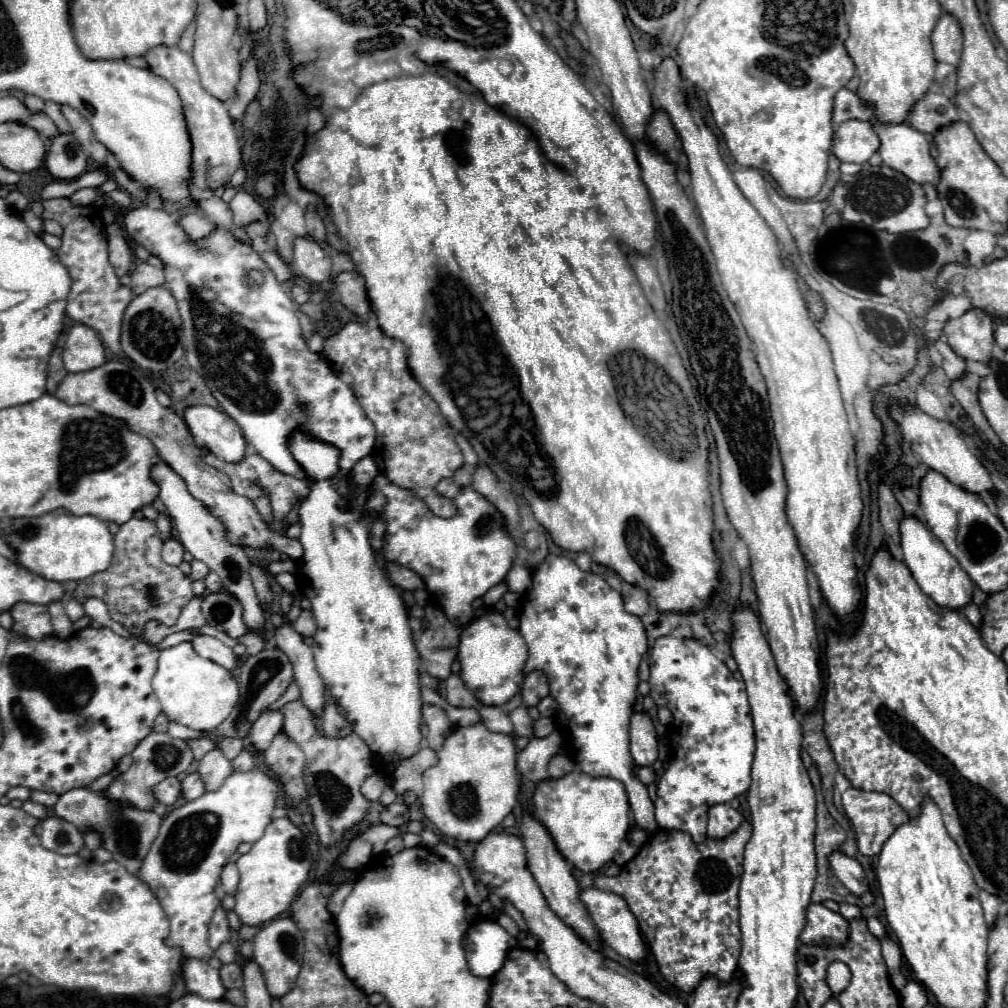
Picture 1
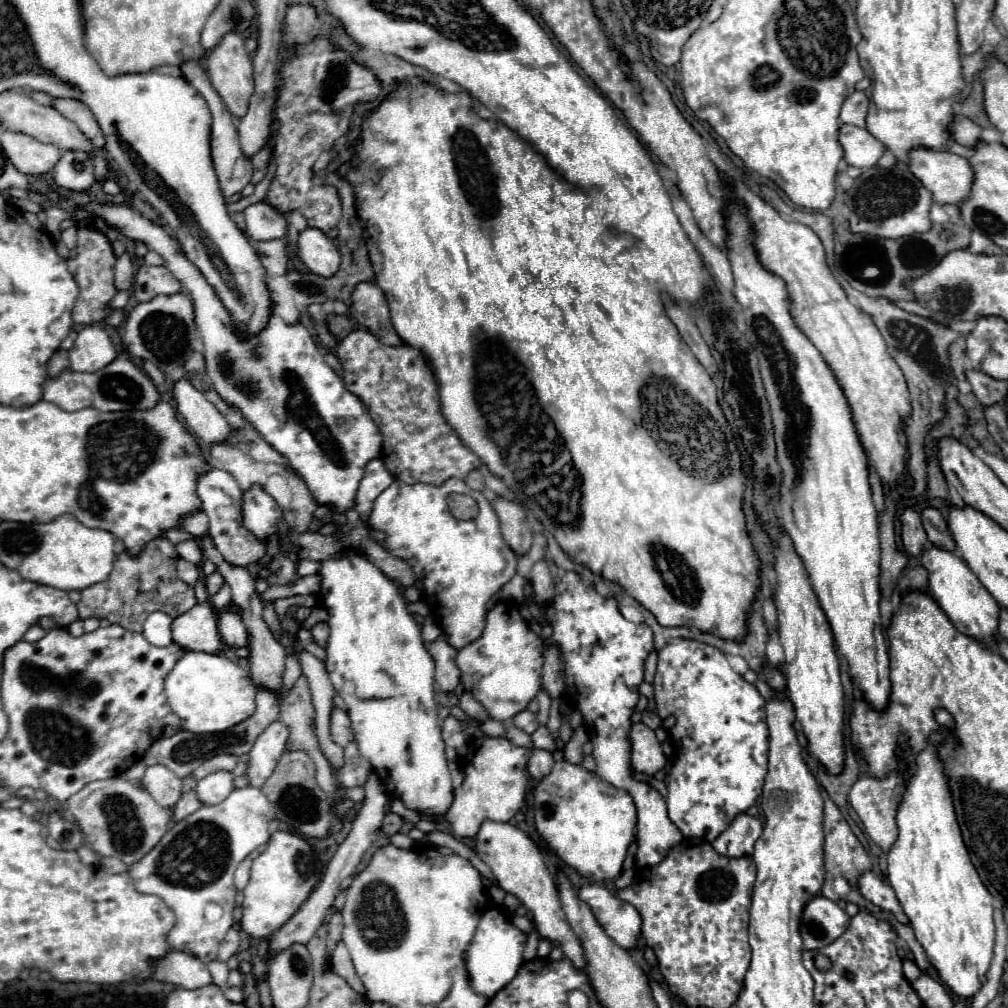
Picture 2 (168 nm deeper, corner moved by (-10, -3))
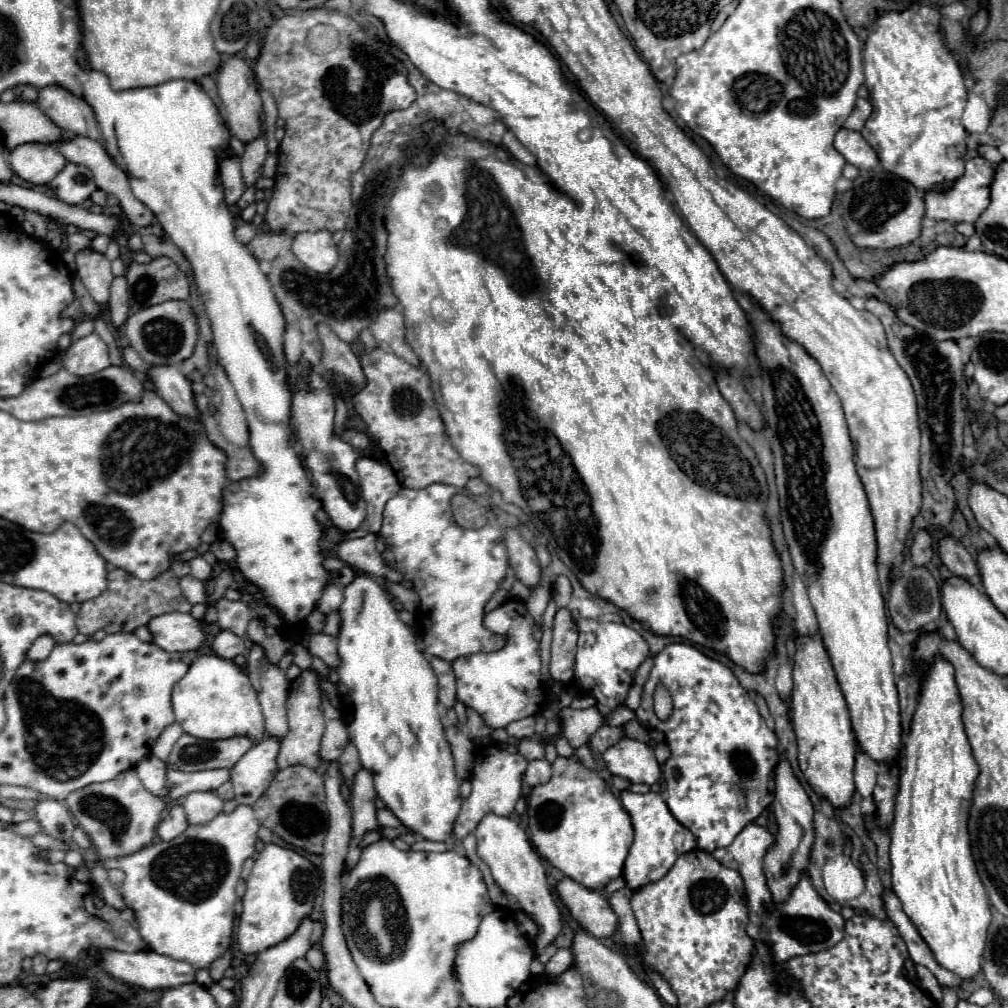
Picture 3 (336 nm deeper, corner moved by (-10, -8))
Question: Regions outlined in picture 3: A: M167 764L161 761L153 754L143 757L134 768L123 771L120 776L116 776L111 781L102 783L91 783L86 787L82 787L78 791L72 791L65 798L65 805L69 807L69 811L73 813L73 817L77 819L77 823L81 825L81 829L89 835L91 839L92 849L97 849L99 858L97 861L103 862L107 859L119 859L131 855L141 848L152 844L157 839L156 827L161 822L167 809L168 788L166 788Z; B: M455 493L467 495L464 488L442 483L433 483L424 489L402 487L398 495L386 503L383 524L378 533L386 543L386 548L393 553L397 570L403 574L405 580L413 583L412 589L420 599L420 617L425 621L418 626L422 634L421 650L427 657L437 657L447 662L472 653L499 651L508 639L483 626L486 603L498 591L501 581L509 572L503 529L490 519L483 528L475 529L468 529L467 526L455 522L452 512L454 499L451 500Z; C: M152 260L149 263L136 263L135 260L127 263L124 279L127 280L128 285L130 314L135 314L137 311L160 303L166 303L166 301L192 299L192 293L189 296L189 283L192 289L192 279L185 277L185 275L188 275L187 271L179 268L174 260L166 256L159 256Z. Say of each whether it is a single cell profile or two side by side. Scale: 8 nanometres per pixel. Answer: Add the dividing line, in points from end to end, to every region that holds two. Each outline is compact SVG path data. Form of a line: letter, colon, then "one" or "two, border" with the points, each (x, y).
A: two, border (134, 768), (138, 779), (147, 789), (166, 799)
B: one
C: one

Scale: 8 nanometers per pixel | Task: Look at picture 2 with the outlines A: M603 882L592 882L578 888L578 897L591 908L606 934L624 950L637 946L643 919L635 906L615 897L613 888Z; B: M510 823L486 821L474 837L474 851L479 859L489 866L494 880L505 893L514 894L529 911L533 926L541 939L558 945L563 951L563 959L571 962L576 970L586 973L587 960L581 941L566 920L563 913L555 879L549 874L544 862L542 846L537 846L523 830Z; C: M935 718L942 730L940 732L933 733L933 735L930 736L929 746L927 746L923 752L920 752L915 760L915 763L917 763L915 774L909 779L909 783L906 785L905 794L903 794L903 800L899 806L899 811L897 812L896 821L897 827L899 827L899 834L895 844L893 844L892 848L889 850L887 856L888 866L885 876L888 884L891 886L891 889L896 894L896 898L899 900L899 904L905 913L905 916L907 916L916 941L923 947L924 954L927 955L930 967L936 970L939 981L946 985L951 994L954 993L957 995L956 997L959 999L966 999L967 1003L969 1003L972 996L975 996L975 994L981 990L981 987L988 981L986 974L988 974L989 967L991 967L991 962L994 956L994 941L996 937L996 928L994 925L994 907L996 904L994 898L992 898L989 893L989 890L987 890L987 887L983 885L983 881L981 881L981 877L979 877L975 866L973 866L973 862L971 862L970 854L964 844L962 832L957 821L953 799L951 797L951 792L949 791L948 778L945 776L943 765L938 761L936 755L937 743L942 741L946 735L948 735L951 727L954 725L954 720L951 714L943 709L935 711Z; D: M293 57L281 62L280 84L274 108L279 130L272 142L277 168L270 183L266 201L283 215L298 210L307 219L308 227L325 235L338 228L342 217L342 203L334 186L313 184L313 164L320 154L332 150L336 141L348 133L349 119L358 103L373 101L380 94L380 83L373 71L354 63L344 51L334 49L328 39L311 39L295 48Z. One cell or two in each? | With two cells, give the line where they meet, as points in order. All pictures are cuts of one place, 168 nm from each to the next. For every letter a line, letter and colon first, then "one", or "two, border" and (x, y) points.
A: one
B: one
C: one
D: one

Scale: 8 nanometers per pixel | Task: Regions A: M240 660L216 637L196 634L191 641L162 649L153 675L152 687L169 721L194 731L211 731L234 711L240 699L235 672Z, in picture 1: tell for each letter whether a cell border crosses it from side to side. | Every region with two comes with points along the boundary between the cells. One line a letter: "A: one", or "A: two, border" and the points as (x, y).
A: two, border (190, 642), (192, 648), (198, 654), (234, 672)

